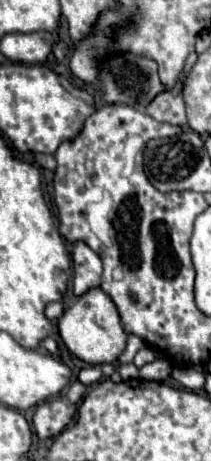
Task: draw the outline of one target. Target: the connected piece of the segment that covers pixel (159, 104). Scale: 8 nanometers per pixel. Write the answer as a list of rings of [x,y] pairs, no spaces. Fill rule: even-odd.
[[[160,93],[156,95],[150,105],[146,107],[148,115],[154,117],[156,121],[164,121],[170,125],[184,127],[186,125],[186,109],[184,109],[184,99],[182,93],[172,95],[172,93]]]

